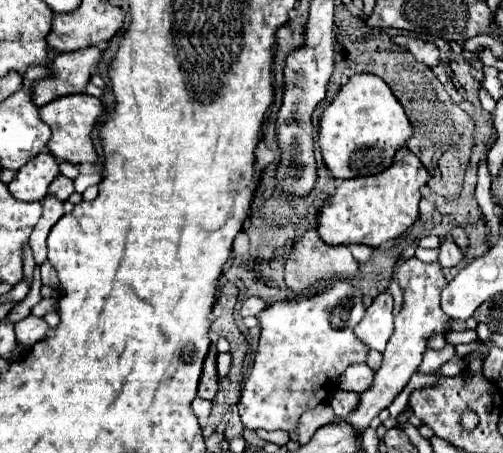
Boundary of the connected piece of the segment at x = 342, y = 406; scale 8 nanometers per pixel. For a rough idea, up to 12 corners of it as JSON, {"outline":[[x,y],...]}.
{"outline":[[336,390],[328,398],[336,416],[356,410],[360,394]]}

